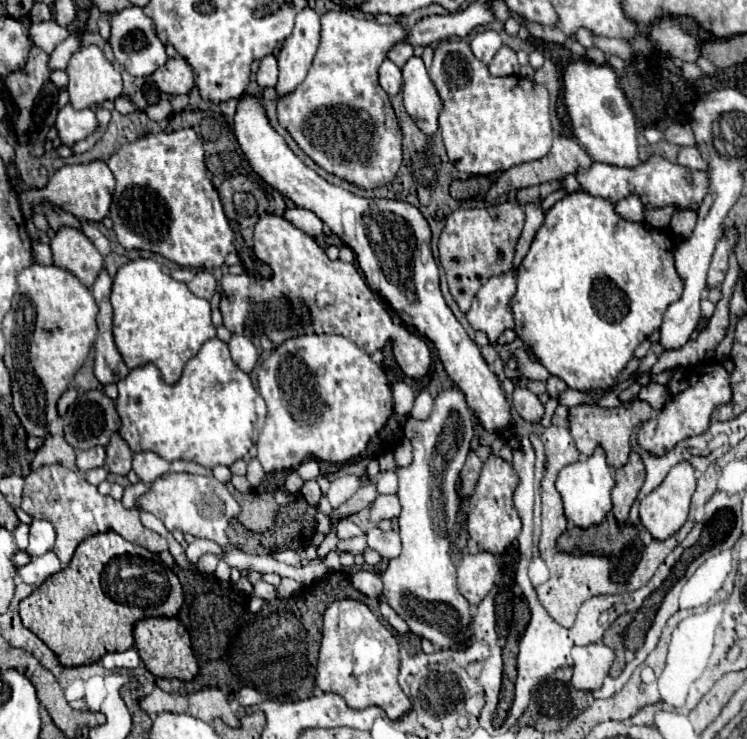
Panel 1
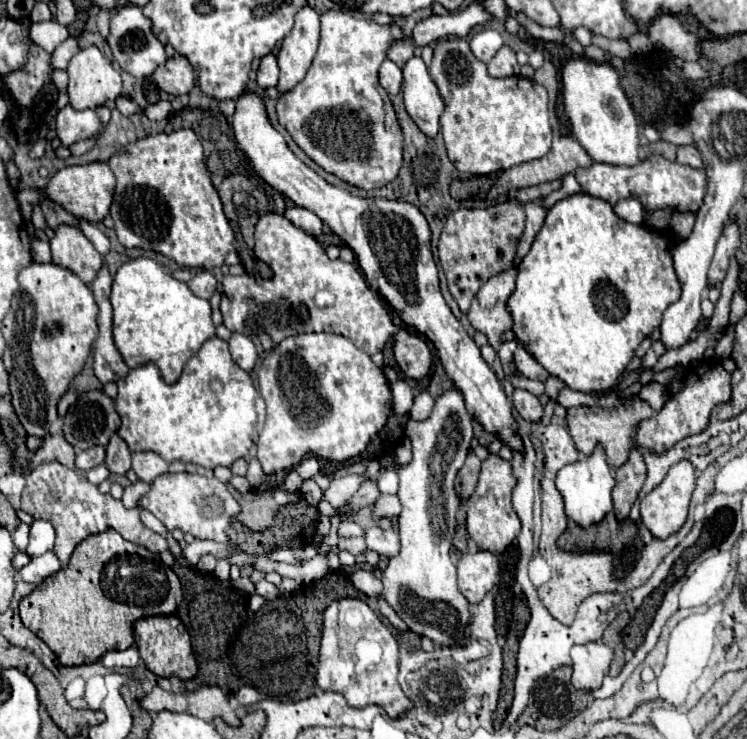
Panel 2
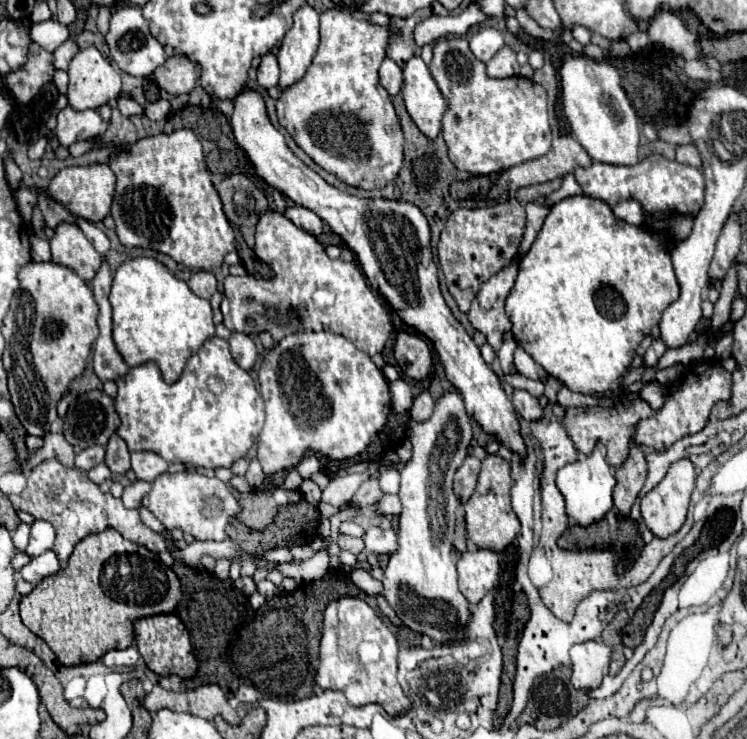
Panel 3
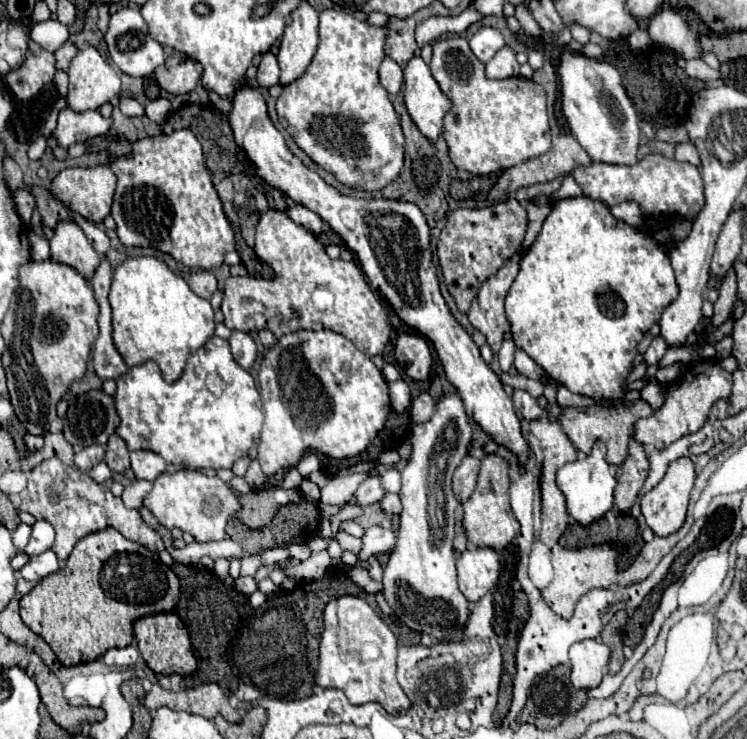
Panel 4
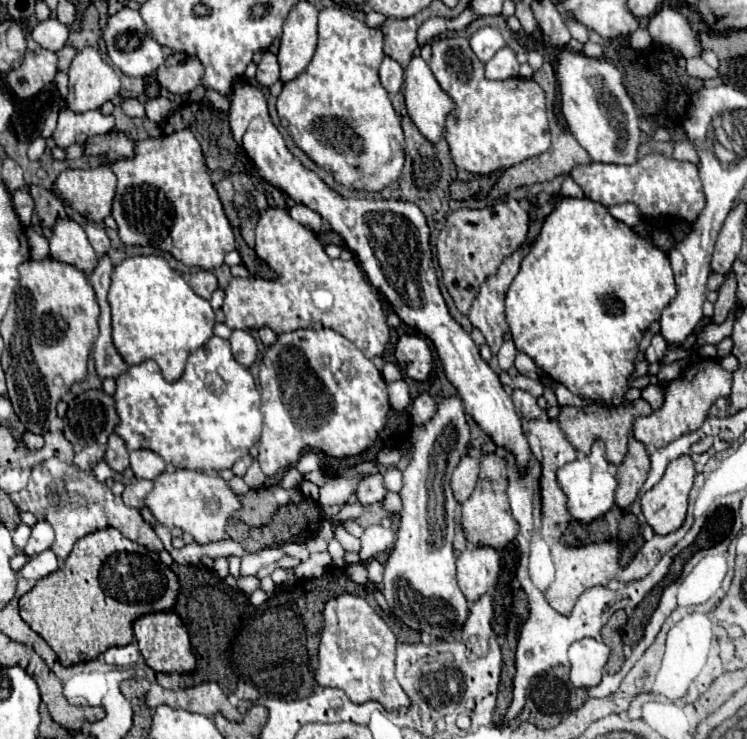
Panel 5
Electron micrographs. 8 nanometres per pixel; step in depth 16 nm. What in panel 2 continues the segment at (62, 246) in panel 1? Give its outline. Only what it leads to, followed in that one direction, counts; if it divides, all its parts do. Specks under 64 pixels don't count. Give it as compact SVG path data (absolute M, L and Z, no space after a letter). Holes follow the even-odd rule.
M68 224L58 226L54 238L50 240L50 248L54 264L72 268L72 272L76 272L86 284L92 284L96 272L102 266L102 256L96 252L80 228Z

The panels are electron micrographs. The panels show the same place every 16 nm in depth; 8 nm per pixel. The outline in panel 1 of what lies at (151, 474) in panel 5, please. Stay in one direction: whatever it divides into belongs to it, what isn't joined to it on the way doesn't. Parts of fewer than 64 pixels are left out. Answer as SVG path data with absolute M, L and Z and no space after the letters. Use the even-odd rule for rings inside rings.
M136 452L132 456L132 470L146 484L152 484L158 476L166 474L168 468L170 464L164 458L156 456L154 452Z

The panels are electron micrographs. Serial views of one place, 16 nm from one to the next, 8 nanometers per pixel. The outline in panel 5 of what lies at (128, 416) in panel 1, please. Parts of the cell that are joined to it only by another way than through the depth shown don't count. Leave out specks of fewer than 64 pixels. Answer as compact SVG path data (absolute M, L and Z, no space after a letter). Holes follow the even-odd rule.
M212 336L202 348L198 348L188 358L186 370L176 382L166 382L154 360L130 366L124 374L116 378L114 400L120 418L114 432L126 442L128 450L148 448L160 454L168 464L174 464L176 468L188 468L194 472L218 472L224 468L232 468L234 462L248 454L248 450L258 442L262 432L260 392L256 390L254 378L248 368L236 362L228 340L218 336Z

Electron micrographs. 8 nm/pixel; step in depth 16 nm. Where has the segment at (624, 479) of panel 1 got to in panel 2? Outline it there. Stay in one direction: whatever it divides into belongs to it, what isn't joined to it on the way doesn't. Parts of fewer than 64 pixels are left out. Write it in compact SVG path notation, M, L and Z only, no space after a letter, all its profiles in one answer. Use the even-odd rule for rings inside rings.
M632 446L626 464L616 470L616 486L612 490L612 500L614 500L614 510L618 520L628 518L628 512L644 480L646 480L646 462L642 458L640 448Z

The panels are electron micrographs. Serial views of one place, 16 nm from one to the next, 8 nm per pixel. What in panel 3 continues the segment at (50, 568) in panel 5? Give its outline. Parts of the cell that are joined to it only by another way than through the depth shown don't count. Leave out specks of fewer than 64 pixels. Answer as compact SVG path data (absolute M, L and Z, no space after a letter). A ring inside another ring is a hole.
M52 550L40 554L40 556L34 556L22 570L20 570L20 576L28 582L34 582L38 584L40 580L44 580L46 576L50 574L56 574L60 570L60 564L58 564L58 558Z

